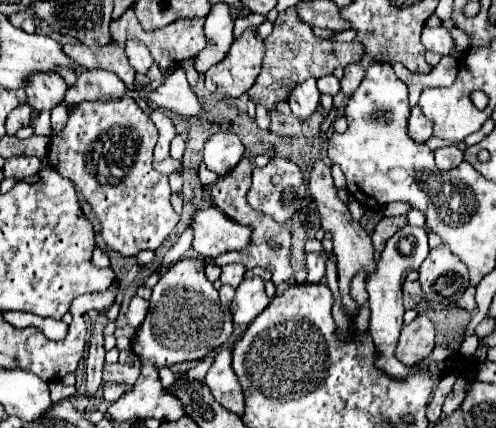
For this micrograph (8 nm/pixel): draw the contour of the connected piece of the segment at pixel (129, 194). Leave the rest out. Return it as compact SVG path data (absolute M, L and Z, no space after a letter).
M132 97L114 103L68 105L68 123L48 147L48 161L70 179L100 221L100 235L110 251L132 257L144 249L156 251L172 233L180 215L170 205L168 177L152 167L158 131Z

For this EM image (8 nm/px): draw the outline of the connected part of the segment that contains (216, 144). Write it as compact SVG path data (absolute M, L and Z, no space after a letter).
M216 133L206 141L204 163L220 177L230 173L242 159L244 147L234 133Z

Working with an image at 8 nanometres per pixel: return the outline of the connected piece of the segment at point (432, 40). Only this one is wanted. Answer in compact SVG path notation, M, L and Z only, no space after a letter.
M426 27L422 31L422 45L428 51L440 53L440 55L452 55L452 53L456 53L456 59L462 59L464 57L462 51L456 51L454 39L450 37L450 33L444 27L438 27L438 29L428 29Z

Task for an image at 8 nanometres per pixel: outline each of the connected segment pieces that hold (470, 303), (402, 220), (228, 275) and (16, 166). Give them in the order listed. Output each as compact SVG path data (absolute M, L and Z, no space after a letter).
M469 285L456 305L462 307L462 309L468 309L468 311L474 311L474 309L476 309L476 301L474 301L475 290L475 287Z
M382 217L380 223L376 225L376 229L372 231L372 243L374 243L374 249L376 253L382 253L384 251L384 245L386 241L406 225L406 217Z
M232 263L232 265L226 265L222 267L222 275L220 275L220 281L224 285L232 285L232 287L238 287L242 283L242 277L244 277L246 269L240 267L238 263Z
M12 157L12 159L6 159L2 171L4 171L4 177L16 177L22 181L22 179L36 175L40 171L40 159Z

